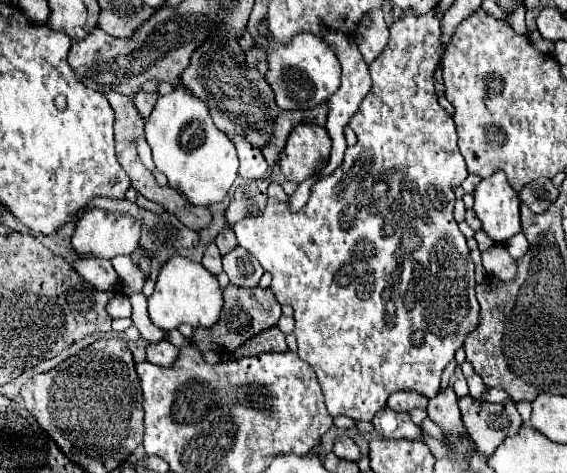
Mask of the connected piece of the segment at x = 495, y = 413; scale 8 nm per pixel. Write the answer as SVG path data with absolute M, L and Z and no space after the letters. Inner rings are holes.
M473 397L459 399L461 419L475 441L477 451L483 455L493 455L493 451L507 439L519 433L521 415L513 401L507 403L483 403Z

